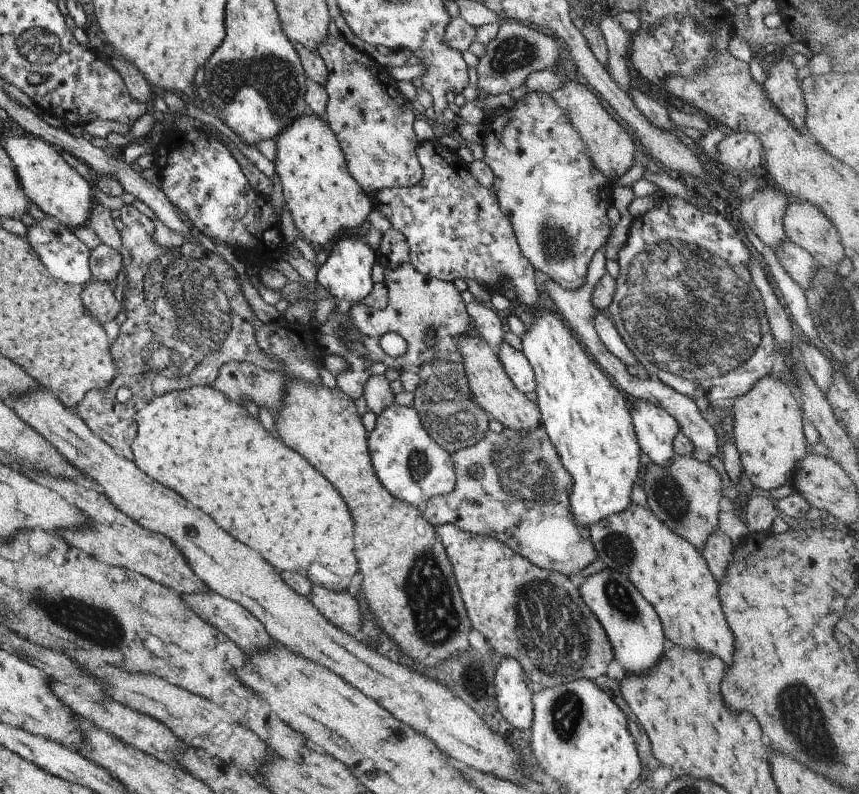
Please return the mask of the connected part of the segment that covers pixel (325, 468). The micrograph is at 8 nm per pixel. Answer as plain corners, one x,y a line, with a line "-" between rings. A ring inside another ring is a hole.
289,379
284,384
280,408
274,415
274,433
286,447
301,455
315,470
319,470
331,486
345,500
355,526
353,544
359,572
363,574
360,588
373,616
379,620
379,628
389,634
415,662
425,666
435,666
443,658
456,657
467,647
467,634
472,628
466,615
460,592
453,576
442,542
436,531
416,507
407,504
392,494
375,476
370,463
367,446
367,432
361,417
355,411
352,398
349,398
339,387
328,388
321,382
308,383
303,379

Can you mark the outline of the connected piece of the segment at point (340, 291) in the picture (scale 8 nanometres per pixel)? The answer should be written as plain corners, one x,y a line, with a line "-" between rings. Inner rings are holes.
353,234
341,235
331,246
330,251
326,252
325,262
316,270
316,281
330,292
333,300
359,304
372,287
370,272
375,263
374,250
365,242
363,236
358,238

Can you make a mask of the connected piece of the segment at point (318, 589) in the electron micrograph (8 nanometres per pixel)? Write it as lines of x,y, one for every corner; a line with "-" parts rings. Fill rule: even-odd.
312,586
308,599
334,627
353,636
361,626
359,604
347,591
330,591
322,586

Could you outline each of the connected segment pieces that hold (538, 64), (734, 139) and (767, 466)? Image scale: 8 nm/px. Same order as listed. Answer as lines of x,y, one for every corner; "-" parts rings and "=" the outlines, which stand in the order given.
505,21
498,26
496,35
485,45
485,53
478,58
475,66
477,88
488,95
505,94
521,84
531,74
543,69
559,66
559,40
528,28
519,22
=
739,130
717,143
717,162
721,164
721,170
730,175
739,170
748,171
761,163
761,149
762,144
756,134
=
778,374
762,376
745,394
732,400
731,416
734,445
740,456
740,465
745,476
756,486
760,493
768,494
769,490
781,485
790,485
796,462
803,458
807,450
807,441
803,437
802,411
795,403
787,384

